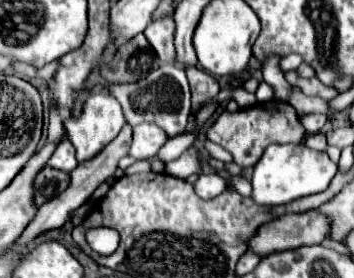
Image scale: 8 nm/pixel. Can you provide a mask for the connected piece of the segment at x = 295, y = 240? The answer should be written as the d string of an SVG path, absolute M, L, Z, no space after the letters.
M309 210L303 214L285 214L263 228L255 230L249 240L249 250L267 256L281 250L295 250L309 244L319 244L329 236L329 222L323 214Z

